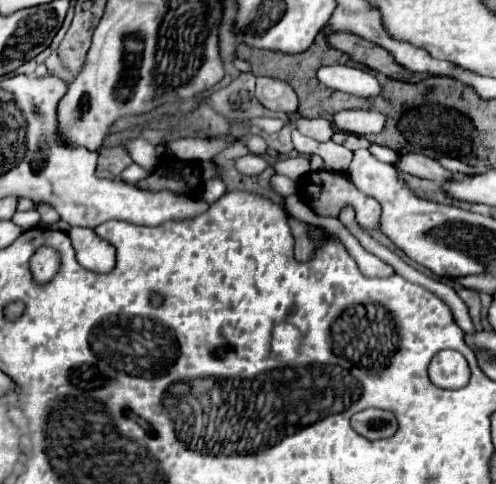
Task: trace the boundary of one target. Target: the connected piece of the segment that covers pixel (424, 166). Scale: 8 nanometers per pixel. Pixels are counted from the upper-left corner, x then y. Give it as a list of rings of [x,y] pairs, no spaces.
[[[406,153],[406,155],[398,155],[396,159],[396,169],[414,175],[414,177],[422,177],[422,179],[430,179],[430,181],[438,181],[442,183],[444,179],[454,177],[454,173],[442,169],[438,165],[438,161],[426,157],[426,155],[418,155],[418,153]]]

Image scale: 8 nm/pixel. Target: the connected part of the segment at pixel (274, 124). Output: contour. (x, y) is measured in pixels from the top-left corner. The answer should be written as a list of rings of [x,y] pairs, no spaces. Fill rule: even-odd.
[[[254,119],[254,125],[258,125],[266,133],[276,133],[285,126],[282,119]]]

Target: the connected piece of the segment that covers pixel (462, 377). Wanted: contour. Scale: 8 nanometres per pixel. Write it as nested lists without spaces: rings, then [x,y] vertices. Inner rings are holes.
[[[444,349],[432,357],[430,365],[432,365],[430,379],[438,387],[456,389],[456,387],[466,385],[466,381],[468,381],[470,369],[468,369],[466,359],[458,351]]]

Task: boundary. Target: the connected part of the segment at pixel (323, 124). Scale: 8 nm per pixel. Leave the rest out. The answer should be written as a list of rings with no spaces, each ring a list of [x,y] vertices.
[[[298,119],[290,121],[292,127],[296,127],[300,133],[307,134],[318,141],[328,141],[330,135],[335,133],[332,123],[326,119]]]

